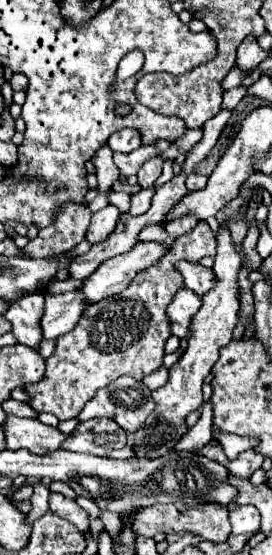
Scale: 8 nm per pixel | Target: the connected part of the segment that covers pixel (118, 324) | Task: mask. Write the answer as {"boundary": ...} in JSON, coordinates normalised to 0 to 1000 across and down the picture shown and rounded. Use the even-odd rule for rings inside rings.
{"boundary":[[[732,398],[710,416],[651,427],[629,452],[599,467],[585,467],[570,477],[511,488],[460,524],[445,524],[415,535],[393,535],[364,546],[335,546],[313,557],[305,575],[276,586],[276,593],[210,611],[202,636],[165,650],[173,668],[165,668],[158,686],[99,694],[99,705],[121,712],[107,730],[136,744],[195,744],[224,759],[246,759],[246,755],[268,755],[298,744],[305,730],[335,719],[335,712],[349,712],[357,701],[393,697],[430,679],[482,676],[518,686],[533,676],[585,665],[599,658],[599,643],[607,643],[607,618],[629,607],[629,578],[614,571],[614,550],[629,546],[643,528],[680,517],[665,492],[643,485],[643,474],[651,470],[732,474],[732,467],[746,467],[761,459],[790,459],[790,427],[783,427],[768,405],[754,398]]]}

